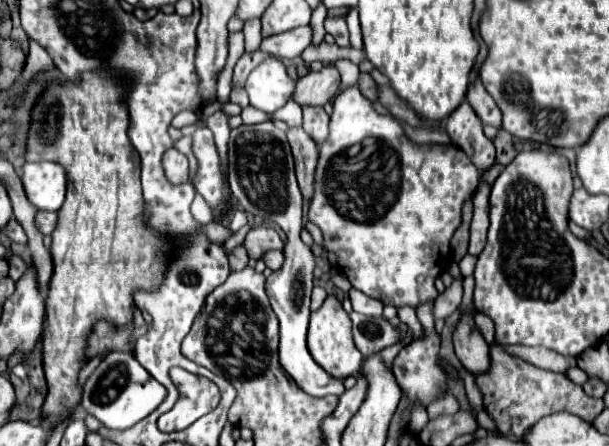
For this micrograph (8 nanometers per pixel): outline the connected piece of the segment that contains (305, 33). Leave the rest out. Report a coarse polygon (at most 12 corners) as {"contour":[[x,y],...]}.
{"contour":[[311,27],[263,37],[259,51],[295,59],[311,43]]}

